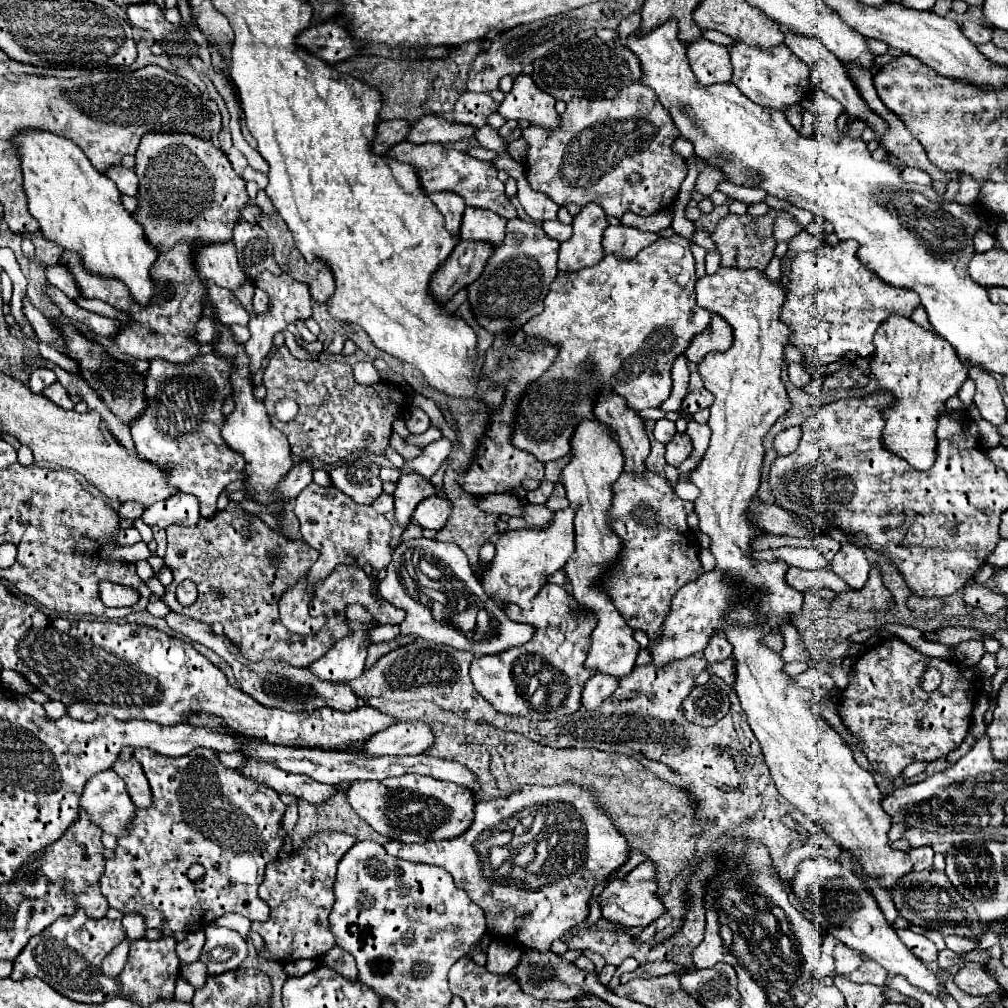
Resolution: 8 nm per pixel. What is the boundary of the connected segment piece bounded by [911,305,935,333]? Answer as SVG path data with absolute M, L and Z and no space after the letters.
M919 305L912 313L911 319L920 325L921 327L924 327L924 329L928 329L928 331L932 331L932 333L935 333L934 329L932 329L932 326L930 325L926 311L922 305Z

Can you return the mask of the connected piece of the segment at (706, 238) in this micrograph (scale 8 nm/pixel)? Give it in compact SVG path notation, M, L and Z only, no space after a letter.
M696 229L692 235L692 243L706 249L706 251L716 251L716 243L712 241L710 231L706 231L706 229Z

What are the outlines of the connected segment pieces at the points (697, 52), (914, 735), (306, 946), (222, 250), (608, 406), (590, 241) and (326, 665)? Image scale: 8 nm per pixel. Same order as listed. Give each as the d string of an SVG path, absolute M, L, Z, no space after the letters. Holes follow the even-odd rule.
M700 39L698 43L690 43L688 61L702 85L728 83L732 77L730 53L726 47L716 45L708 39Z
M888 637L878 645L870 647L866 653L862 653L856 659L856 671L858 671L856 677L840 693L842 721L856 737L864 741L864 755L868 757L874 771L888 777L898 777L910 763L936 761L964 741L968 733L968 725L972 721L974 691L968 689L966 683L958 679L958 671L960 671L958 663L954 665L954 661L948 663L948 661L926 657L920 651L912 649L908 643L904 643L902 639ZM928 667L936 667L942 673L942 683L932 693L926 693L920 689L920 677Z
M323 831L310 837L302 848L266 867L258 895L270 905L270 919L252 925L252 931L256 931L266 943L266 951L260 951L262 957L278 961L320 959L336 945L328 927L328 915L334 903L332 885L338 861L354 843L356 839L352 835Z
M232 243L202 247L202 251L198 251L198 273L206 281L212 281L234 293L248 281L248 275L240 267L236 247Z
M606 389L598 395L594 403L594 415L598 421L616 429L626 459L624 471L632 475L642 475L646 471L650 443L644 431L644 421L636 415L636 411L626 405L624 397Z
M598 203L580 207L580 213L572 221L572 237L560 245L560 271L578 271L592 263L598 263L604 255L602 235L608 227L608 215Z
M350 605L346 609L350 627L354 627L352 635L340 639L322 659L316 659L308 665L308 671L322 681L330 683L348 683L350 679L358 679L364 673L366 649L368 649L368 631L372 627L370 613L364 607Z

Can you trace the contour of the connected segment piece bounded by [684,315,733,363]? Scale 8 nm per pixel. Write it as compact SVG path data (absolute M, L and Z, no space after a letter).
M712 315L712 325L702 333L696 335L694 343L684 351L686 359L692 363L700 363L706 353L724 352L733 341L732 328L720 315Z

